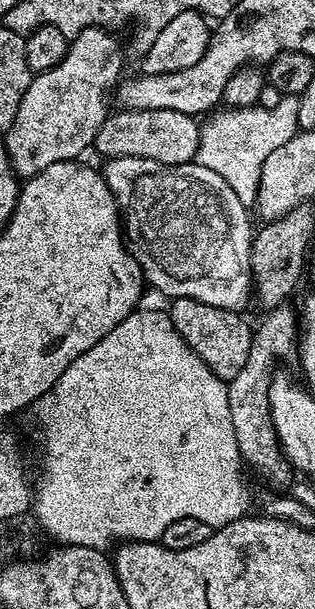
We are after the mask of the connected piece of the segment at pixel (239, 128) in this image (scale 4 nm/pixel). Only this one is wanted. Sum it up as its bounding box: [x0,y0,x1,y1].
[195,96,299,207]

